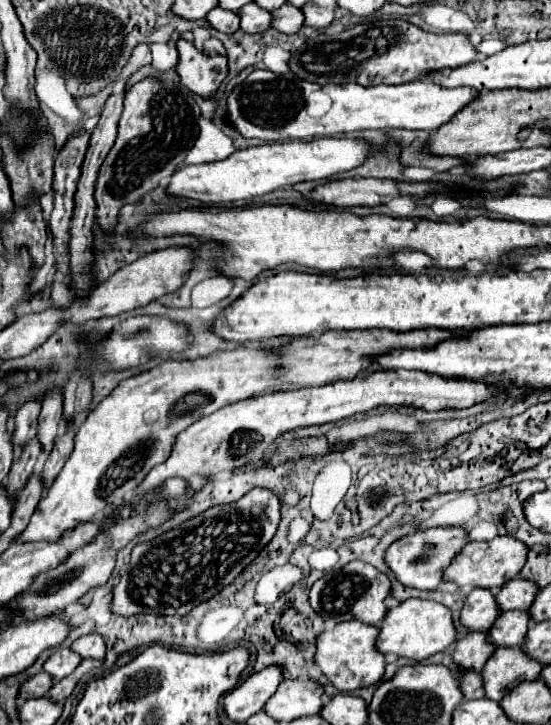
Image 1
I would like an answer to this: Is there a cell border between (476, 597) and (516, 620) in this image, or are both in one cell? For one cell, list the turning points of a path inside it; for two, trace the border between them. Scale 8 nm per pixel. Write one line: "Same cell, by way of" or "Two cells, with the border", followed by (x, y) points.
Two cells, with the border (486, 633), (489, 632), (489, 629), (493, 626), (493, 623), (495, 623), (495, 619), (497, 619), (497, 617), (502, 612)

